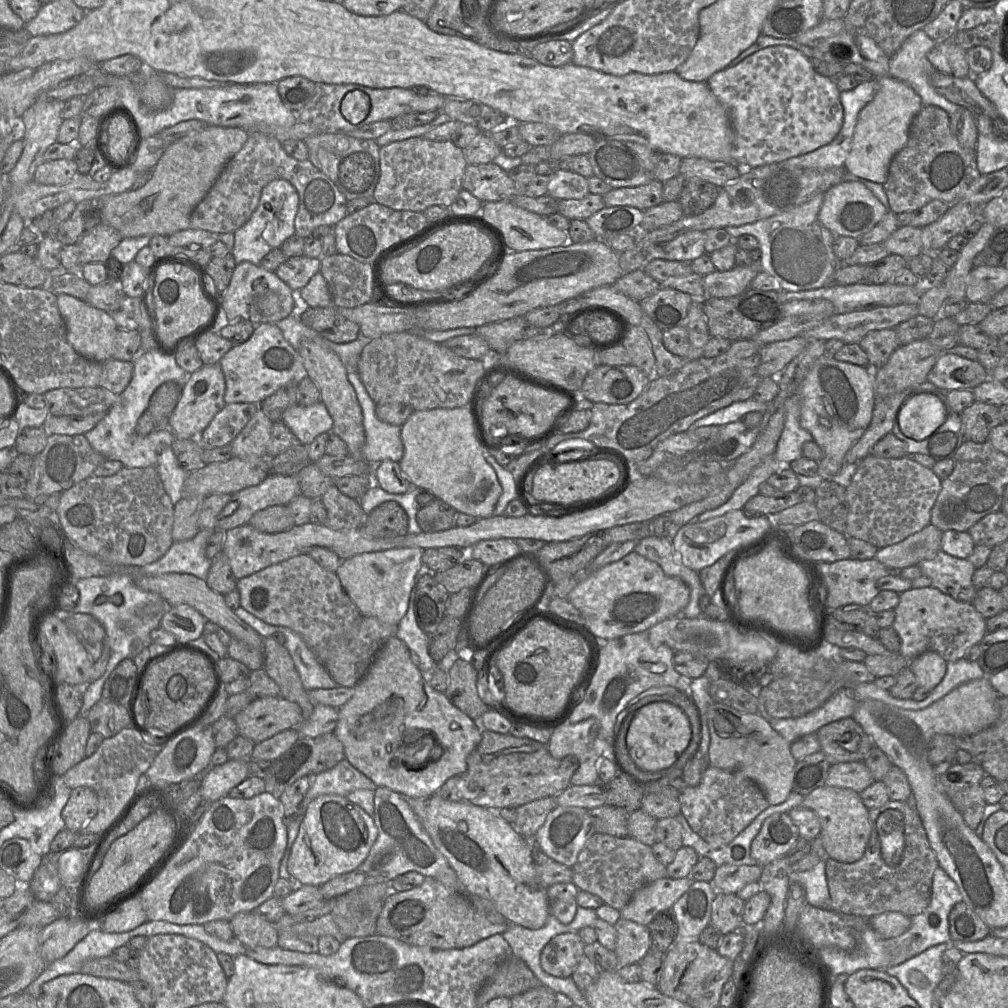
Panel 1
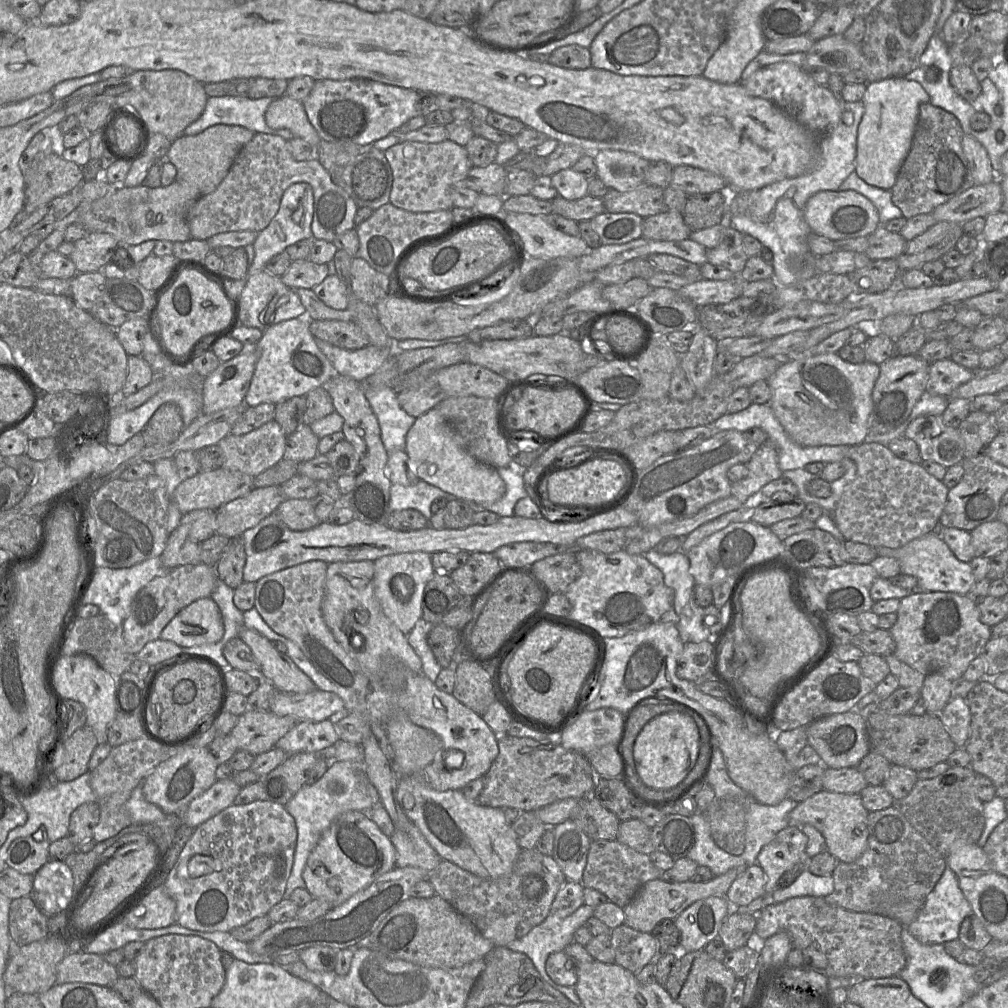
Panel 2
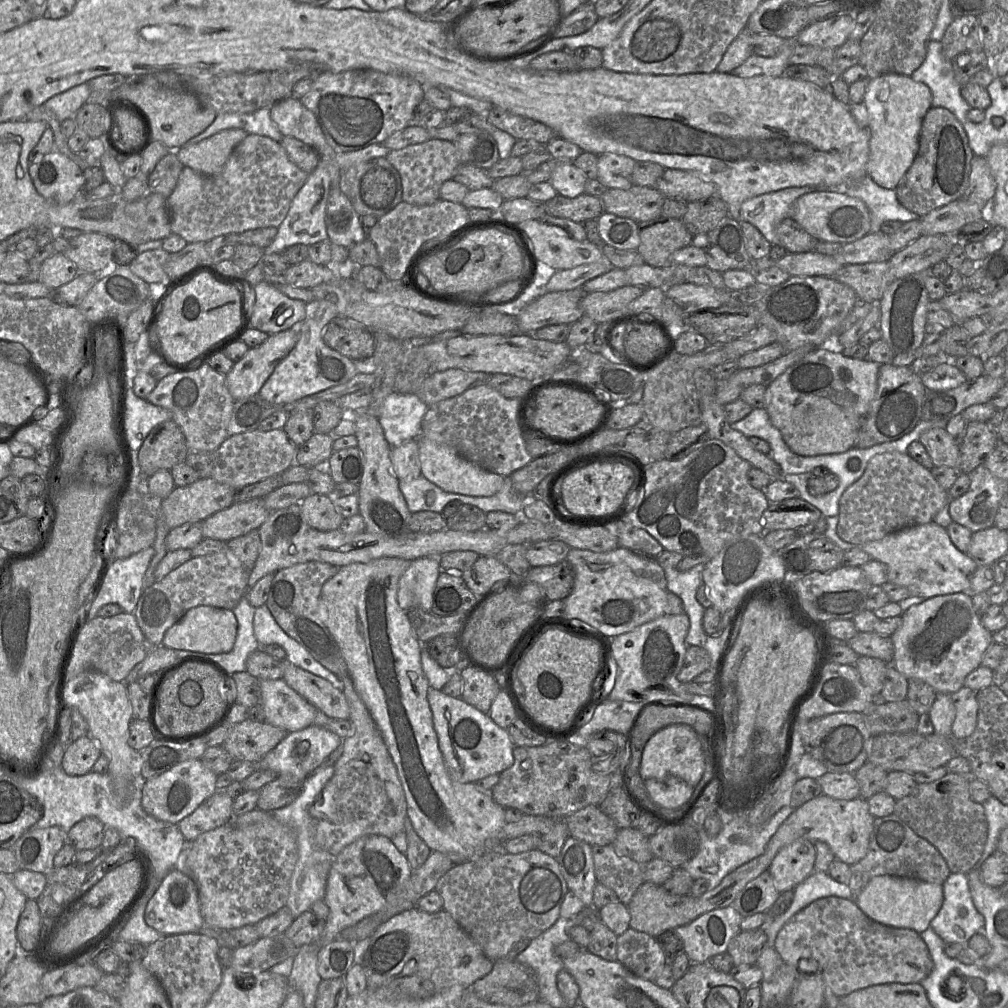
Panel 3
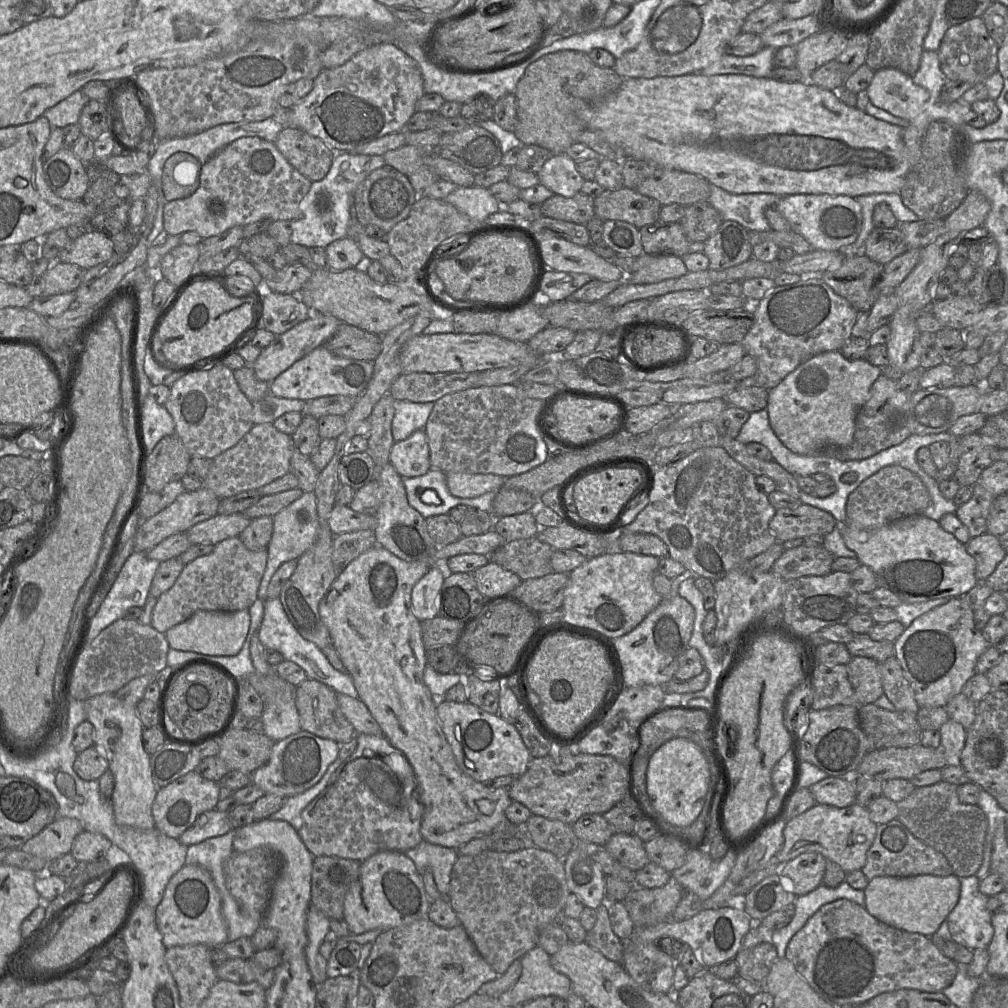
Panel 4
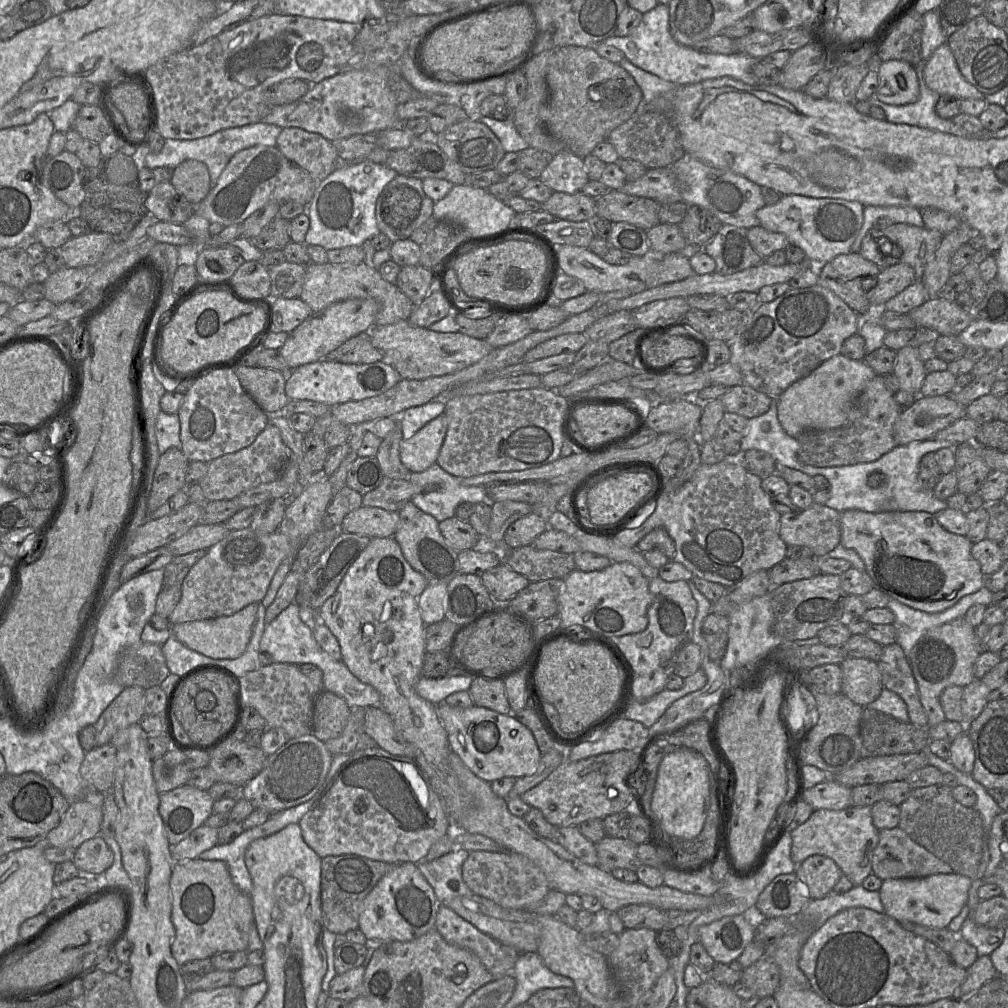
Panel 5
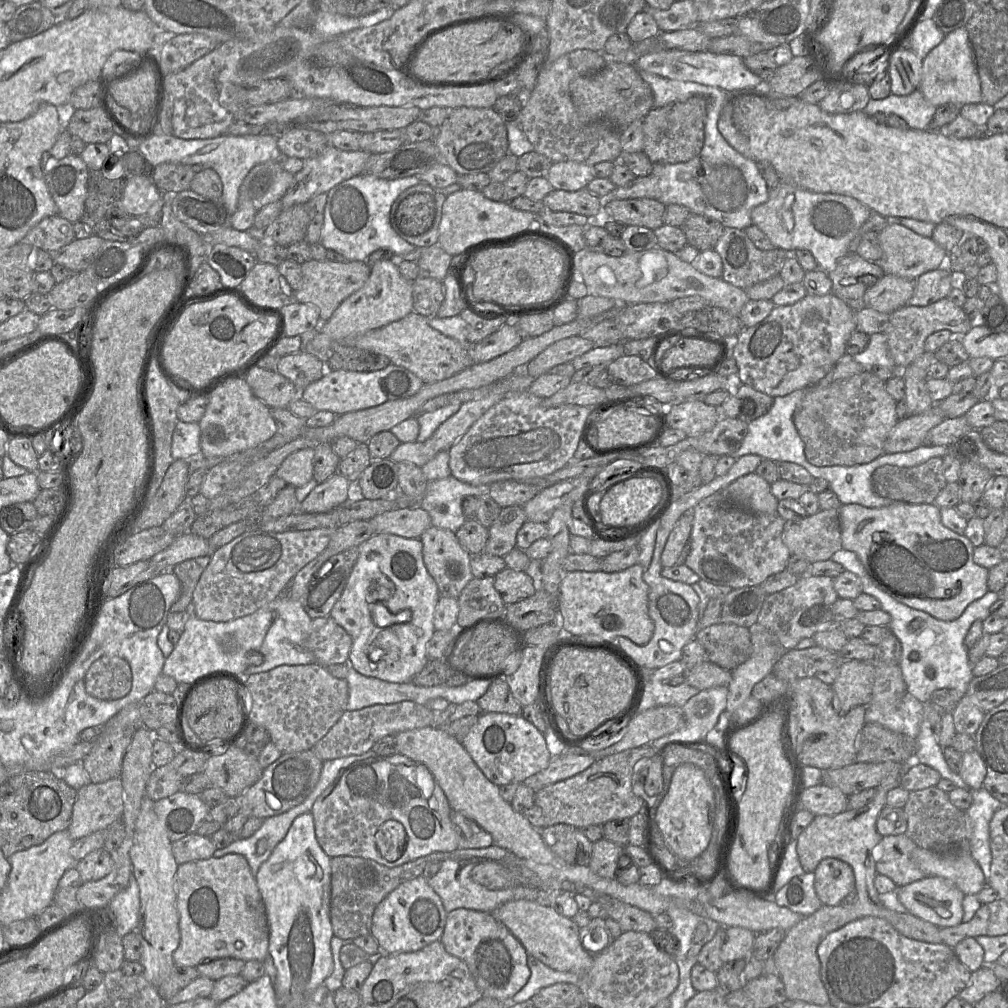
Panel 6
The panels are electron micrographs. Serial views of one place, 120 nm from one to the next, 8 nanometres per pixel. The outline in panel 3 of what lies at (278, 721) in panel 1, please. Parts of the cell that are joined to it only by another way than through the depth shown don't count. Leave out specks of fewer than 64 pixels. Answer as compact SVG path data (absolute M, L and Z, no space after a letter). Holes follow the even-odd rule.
M246 719L230 725L228 737L222 746L233 760L257 763L274 749L287 734L288 732L285 730L267 722Z

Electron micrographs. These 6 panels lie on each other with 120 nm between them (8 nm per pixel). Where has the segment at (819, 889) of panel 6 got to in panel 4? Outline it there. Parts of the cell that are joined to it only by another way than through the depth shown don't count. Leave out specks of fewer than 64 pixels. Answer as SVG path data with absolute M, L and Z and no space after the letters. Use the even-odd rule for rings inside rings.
M805 852L784 864L781 867L780 875L792 881L793 893L798 897L812 892L822 884L825 866L826 859L823 855L818 852Z

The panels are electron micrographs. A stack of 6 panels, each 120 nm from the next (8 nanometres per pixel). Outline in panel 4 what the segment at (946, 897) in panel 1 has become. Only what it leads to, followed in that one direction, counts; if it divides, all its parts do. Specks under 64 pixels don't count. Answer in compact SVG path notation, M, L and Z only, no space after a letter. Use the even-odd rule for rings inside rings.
M975 875L959 879L960 897L958 903L946 918L950 937L956 943L971 950L987 949L994 935L994 928L991 922L992 913L987 908L988 897L980 892L980 879Z

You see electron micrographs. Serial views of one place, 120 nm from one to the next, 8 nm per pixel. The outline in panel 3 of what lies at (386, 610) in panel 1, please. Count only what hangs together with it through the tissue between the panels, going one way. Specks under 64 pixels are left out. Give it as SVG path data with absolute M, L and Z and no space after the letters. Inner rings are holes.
M437 557L412 560L399 580L397 602L406 612L419 609L430 612L433 592L441 572Z

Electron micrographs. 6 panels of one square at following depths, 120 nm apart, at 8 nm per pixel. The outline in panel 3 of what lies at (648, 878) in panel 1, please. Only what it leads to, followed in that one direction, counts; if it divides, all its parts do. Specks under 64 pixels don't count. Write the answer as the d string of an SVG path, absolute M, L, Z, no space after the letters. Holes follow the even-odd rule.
M612 845L592 846L597 882L612 889L618 900L628 905L644 883L644 865L618 855Z

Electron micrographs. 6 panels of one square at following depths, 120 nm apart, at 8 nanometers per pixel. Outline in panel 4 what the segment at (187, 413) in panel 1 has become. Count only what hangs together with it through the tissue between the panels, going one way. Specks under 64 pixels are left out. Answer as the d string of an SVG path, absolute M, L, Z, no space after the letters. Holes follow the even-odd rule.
M308 308L308 319L276 336L269 346L262 349L258 359L253 364L248 364L253 368L260 380L271 383L297 360L303 358L315 348L324 345L335 333L341 321L332 315L316 314L315 312L312 314L312 310Z

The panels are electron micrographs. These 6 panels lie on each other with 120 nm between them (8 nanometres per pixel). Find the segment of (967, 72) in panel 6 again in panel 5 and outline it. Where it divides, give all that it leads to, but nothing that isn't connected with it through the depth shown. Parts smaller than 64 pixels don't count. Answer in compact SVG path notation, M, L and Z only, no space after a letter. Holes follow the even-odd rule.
M947 42L939 46L927 60L924 77L927 86L940 95L959 99L985 98L985 95L962 75Z

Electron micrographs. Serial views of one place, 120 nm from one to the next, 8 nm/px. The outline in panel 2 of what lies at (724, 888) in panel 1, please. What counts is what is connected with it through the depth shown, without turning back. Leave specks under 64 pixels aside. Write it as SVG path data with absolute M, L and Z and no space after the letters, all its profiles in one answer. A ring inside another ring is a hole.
M756 863L746 868L730 886L726 899L732 907L745 906L766 893L767 876Z

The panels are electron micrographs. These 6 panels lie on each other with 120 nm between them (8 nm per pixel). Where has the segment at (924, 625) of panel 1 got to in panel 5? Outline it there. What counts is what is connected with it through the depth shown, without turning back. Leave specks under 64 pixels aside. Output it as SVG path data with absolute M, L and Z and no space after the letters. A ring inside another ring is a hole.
M965 617L936 626L927 631L908 655L916 680L921 704L928 718L928 727L946 720L940 696L950 686L965 687L975 680L974 666L984 645L976 636L975 627Z

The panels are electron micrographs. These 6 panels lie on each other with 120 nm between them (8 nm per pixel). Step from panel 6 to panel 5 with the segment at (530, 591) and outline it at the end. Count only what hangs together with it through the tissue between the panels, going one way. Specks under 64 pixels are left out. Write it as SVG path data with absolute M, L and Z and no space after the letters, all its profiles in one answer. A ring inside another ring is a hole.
M499 564L483 572L480 578L491 597L498 604L508 604L516 594L530 583L526 577L513 571L506 564Z

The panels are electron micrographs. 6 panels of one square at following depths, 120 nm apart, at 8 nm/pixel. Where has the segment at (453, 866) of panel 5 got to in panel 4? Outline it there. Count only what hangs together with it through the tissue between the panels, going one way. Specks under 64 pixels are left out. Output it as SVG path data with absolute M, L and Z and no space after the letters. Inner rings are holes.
M423 840L404 854L414 862L419 874L429 870L438 891L444 896L448 894L451 870L459 856L456 849L431 844Z

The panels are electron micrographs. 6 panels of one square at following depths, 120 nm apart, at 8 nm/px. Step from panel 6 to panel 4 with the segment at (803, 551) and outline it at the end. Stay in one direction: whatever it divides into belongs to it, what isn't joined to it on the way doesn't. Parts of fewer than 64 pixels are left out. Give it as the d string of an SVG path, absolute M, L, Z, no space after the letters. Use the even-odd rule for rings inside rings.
M802 503L796 508L776 510L770 521L770 530L777 541L785 542L815 534L825 536L837 524L829 512Z

